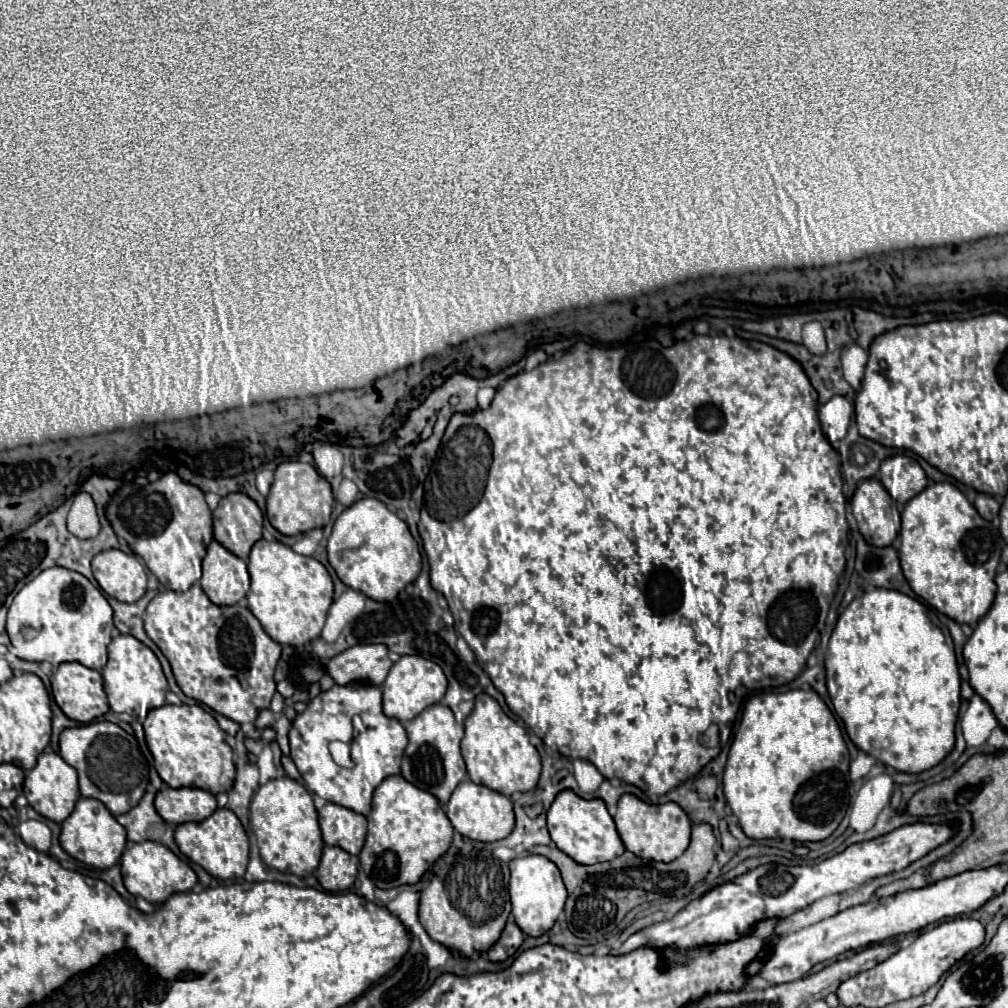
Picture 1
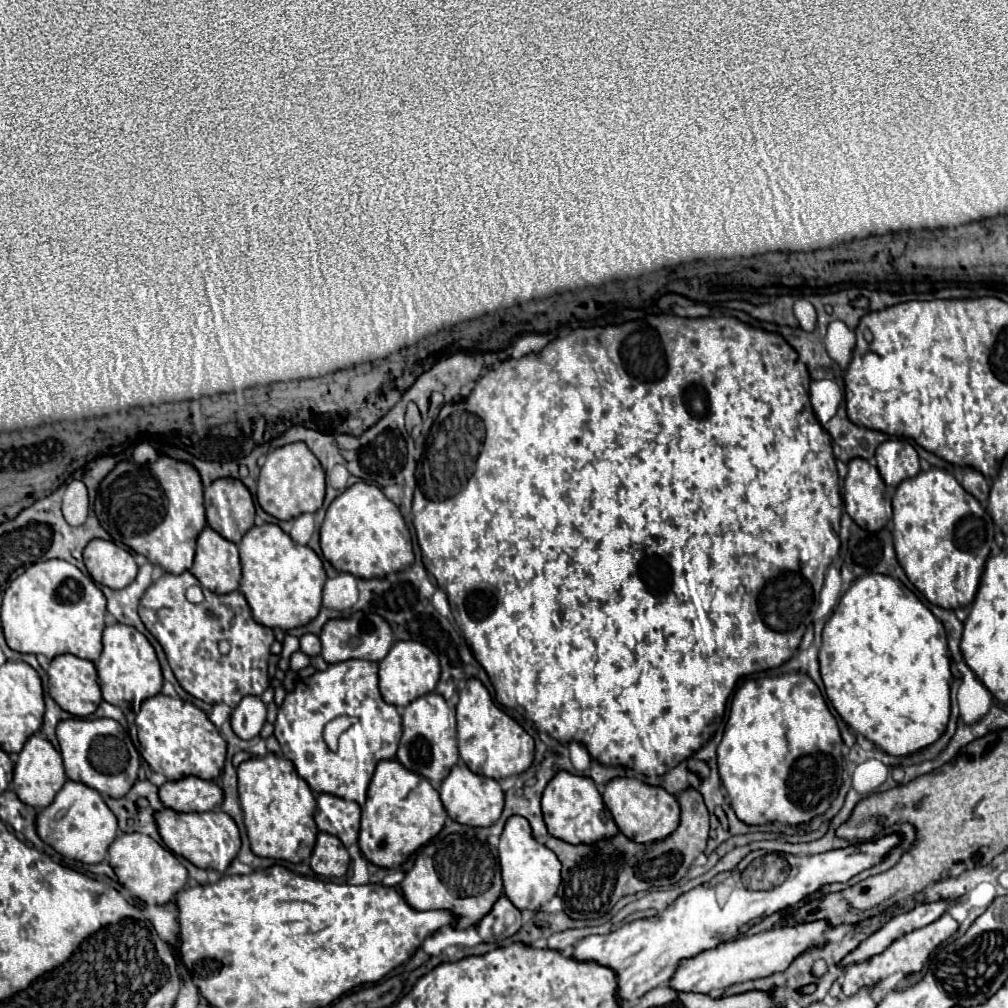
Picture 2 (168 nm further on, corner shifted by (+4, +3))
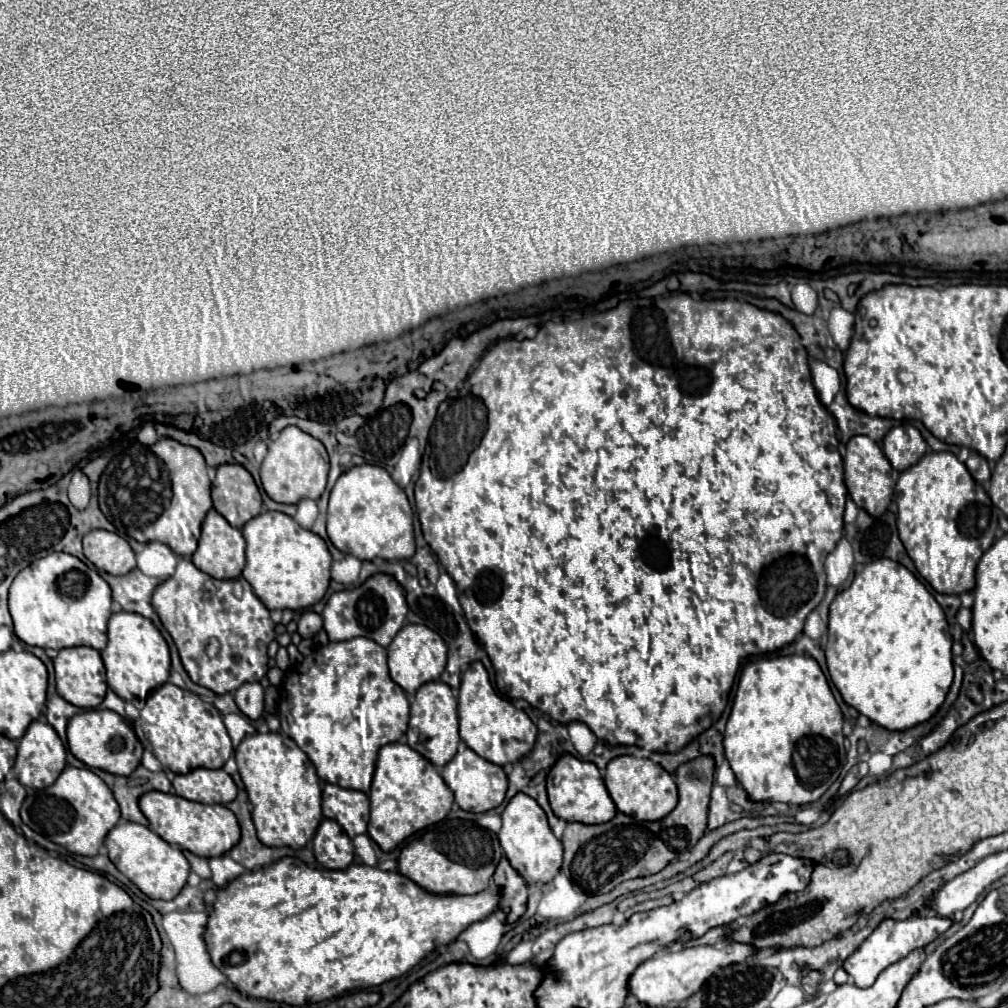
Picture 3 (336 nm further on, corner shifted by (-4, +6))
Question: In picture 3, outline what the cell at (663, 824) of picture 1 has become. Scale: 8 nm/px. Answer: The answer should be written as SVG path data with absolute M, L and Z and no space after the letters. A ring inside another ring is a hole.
M617 757L607 765L605 773L605 785L607 791L615 803L615 807L631 815L639 821L659 821L663 815L669 815L675 809L675 803L679 801L679 791L675 787L675 779L663 771L659 765L655 765L649 759L641 757Z

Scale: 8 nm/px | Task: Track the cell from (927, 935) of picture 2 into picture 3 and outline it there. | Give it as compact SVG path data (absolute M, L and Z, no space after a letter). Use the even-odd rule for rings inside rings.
M913 917L913 919L905 919L905 921L889 921L889 919L885 919L863 941L863 945L843 963L843 969L851 975L851 979L853 979L853 983L857 987L869 987L869 985L873 985L873 981L877 979L877 975L883 969L887 969L891 963L897 963L899 959L903 959L911 951L927 947L931 941L937 939L937 935L945 933L951 925L953 925L953 921L943 919L943 917Z

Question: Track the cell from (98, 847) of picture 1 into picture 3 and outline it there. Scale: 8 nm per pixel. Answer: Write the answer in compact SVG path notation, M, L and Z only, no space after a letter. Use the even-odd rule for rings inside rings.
M67 767L59 779L41 789L27 789L27 799L21 807L23 821L39 835L65 847L75 855L95 857L105 843L107 833L119 823L121 811L109 787L91 769Z

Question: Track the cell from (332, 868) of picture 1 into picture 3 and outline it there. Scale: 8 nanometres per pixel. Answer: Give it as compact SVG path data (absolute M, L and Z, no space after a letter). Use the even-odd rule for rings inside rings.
M323 819L313 839L315 859L325 869L347 869L353 863L353 841L331 819Z

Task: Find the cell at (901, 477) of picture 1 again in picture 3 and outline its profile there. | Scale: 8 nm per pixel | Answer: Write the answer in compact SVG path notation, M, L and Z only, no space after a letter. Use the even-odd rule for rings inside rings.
M897 425L893 427L881 441L883 453L893 465L893 469L903 471L903 467L911 467L923 451L927 451L927 443L921 437L921 433L913 425Z

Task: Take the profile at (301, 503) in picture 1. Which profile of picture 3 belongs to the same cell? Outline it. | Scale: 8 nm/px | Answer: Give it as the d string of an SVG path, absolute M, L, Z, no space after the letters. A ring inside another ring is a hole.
M285 427L277 441L271 443L265 461L261 463L261 485L265 493L287 505L297 505L301 499L319 499L327 487L329 457L321 441L297 427Z

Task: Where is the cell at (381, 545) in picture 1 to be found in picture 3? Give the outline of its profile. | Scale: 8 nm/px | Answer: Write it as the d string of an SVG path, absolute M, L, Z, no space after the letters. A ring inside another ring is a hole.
M375 465L351 467L337 479L329 497L327 533L339 551L359 555L361 561L371 561L375 557L411 559L415 553L413 509L407 495L383 467Z

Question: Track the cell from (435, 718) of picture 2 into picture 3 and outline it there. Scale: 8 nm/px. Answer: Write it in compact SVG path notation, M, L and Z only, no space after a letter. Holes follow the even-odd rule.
M443 681L425 683L411 701L411 721L407 729L407 745L431 761L437 769L445 767L459 749L459 717L457 717L457 699L453 689Z

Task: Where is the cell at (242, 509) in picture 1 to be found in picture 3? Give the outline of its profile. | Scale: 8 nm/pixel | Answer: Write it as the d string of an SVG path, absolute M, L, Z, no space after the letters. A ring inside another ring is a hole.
M221 465L211 485L213 509L221 513L231 527L241 529L249 519L261 513L261 493L251 473L241 465Z

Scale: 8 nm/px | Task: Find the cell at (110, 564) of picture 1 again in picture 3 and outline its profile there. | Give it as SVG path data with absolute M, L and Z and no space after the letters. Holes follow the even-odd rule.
M95 529L83 537L83 555L99 569L111 575L127 575L135 569L131 545L117 533Z

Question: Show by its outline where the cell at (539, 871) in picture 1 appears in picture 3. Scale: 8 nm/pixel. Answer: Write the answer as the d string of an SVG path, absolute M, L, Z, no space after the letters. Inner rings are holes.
M519 793L507 803L501 819L503 819L503 827L499 831L499 843L511 867L515 867L519 875L523 875L527 885L551 881L561 871L563 847L561 847L561 841L551 833L545 811L537 805L537 801Z

